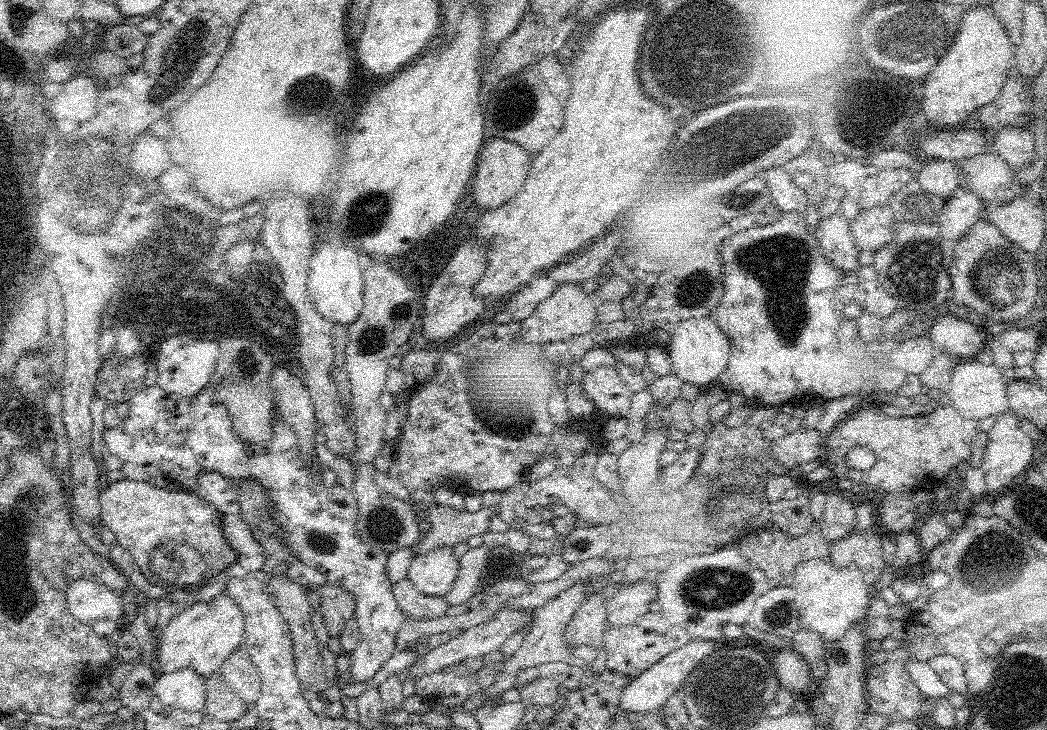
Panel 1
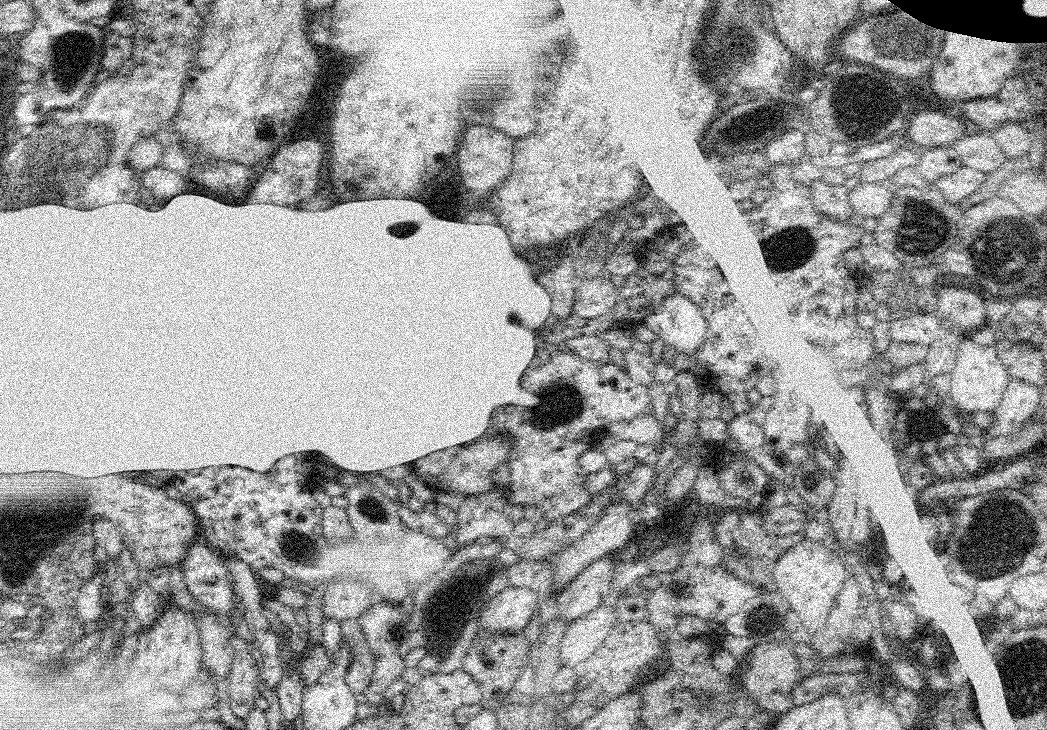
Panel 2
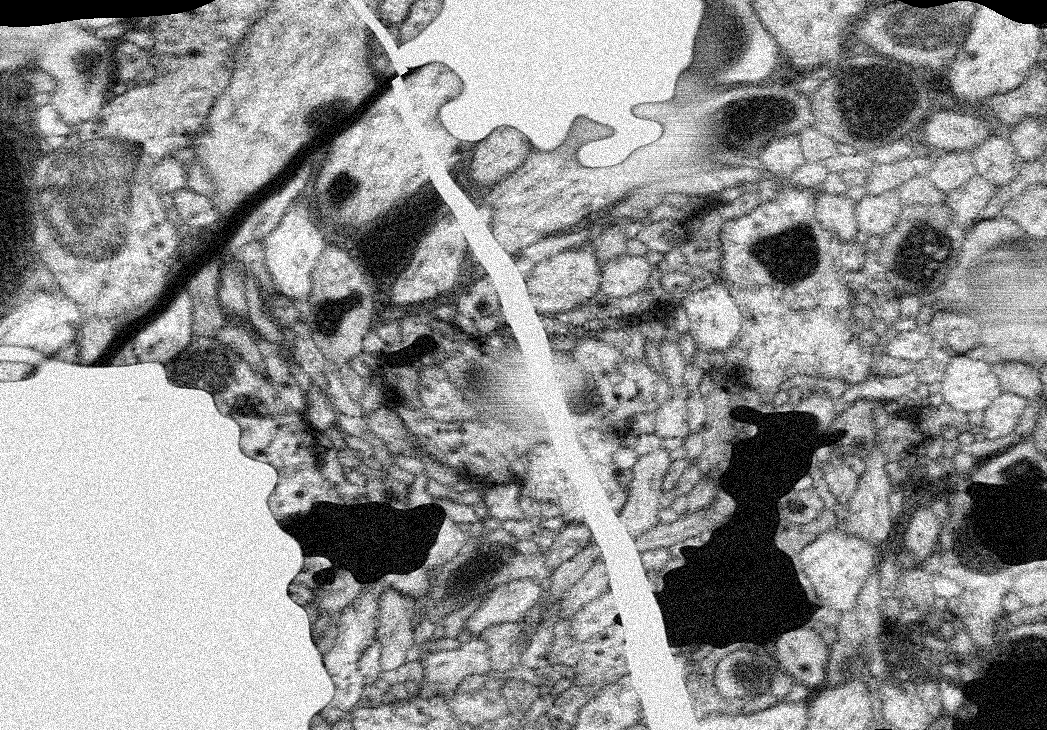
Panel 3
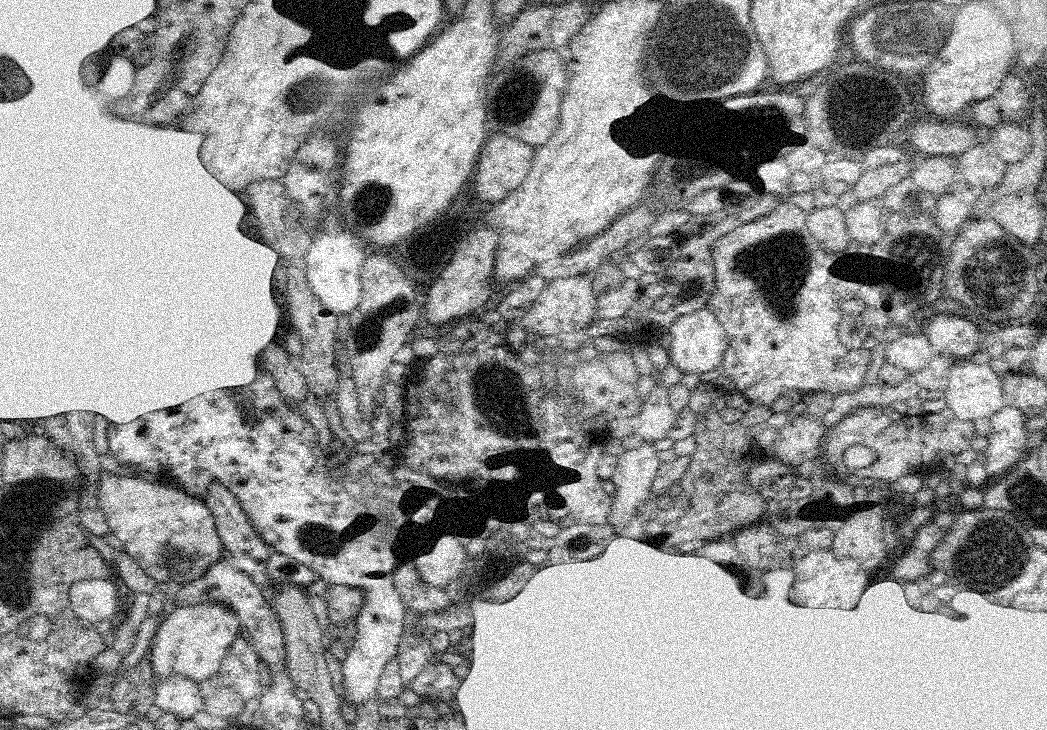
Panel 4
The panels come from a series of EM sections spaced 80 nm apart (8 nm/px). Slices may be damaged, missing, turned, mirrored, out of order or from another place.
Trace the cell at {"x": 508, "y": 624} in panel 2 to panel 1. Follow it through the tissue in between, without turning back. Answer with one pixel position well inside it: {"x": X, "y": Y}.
{"x": 489, "y": 637}

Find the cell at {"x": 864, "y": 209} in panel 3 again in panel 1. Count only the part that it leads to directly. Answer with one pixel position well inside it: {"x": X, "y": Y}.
{"x": 873, "y": 228}

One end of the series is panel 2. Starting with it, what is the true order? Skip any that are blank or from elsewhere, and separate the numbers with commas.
2, 3, 4, 1

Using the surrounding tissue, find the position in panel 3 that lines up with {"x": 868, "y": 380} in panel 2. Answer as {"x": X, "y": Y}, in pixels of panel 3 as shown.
{"x": 860, "y": 387}

